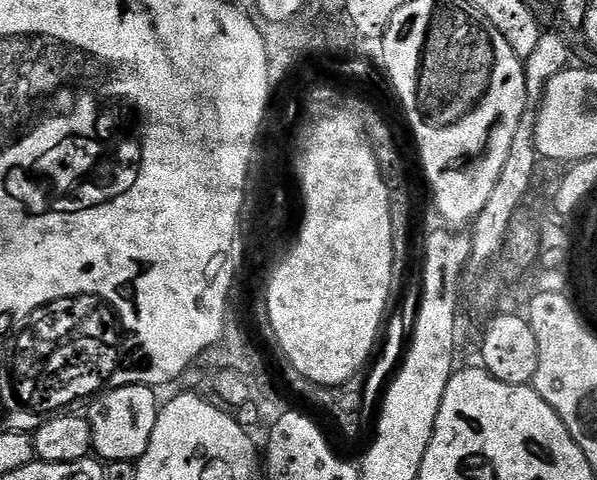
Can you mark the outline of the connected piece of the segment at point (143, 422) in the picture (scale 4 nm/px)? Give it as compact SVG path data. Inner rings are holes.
M132 384L122 388L109 388L106 396L98 395L87 419L93 431L93 452L102 461L128 460L136 462L147 450L159 411L159 399L147 384ZM101 396L101 397L100 397Z

